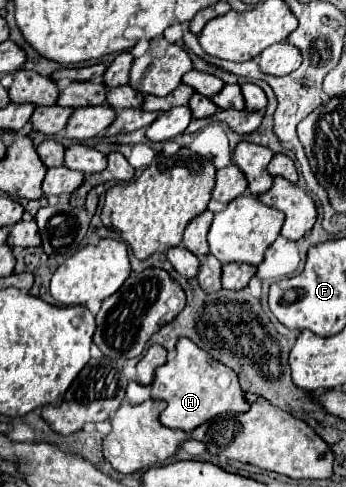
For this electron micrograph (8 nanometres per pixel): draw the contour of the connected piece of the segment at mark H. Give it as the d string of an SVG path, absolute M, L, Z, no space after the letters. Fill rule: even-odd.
M185 337L177 341L177 357L157 367L155 381L151 383L151 397L163 399L167 403L159 415L161 423L185 433L225 411L249 411L249 403L245 401L245 395L239 387L237 373L229 371L229 367L223 363L217 363L207 351L201 351L201 347Z

